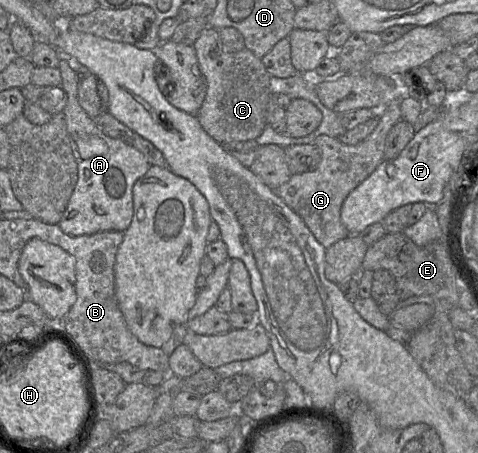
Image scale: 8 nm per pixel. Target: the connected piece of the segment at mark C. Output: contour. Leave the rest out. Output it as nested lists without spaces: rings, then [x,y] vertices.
[[[209,26],[192,46],[207,85],[205,99],[196,114],[202,128],[220,144],[255,140],[266,126],[266,110],[271,95],[271,76],[262,59],[246,47],[237,52],[226,50],[218,30]]]

